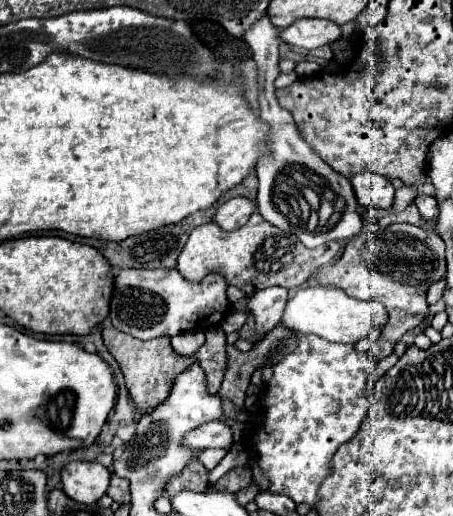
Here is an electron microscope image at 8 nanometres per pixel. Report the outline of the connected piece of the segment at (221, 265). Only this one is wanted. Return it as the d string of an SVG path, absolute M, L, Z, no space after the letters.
M253 213L249 221L235 231L223 231L215 223L205 223L193 229L177 259L177 271L187 281L201 281L209 273L217 273L227 285L235 285L245 295L253 295L271 285L285 289L303 285L313 273L331 263L337 251L337 241L329 241L317 249L307 249L295 235L273 227L259 213Z

